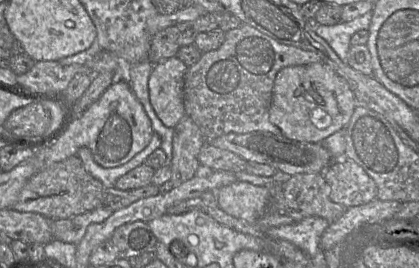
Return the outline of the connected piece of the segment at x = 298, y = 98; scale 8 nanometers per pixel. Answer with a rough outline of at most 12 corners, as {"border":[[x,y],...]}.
{"border":[[326,62],[276,75],[269,119],[320,143],[357,105]]}

